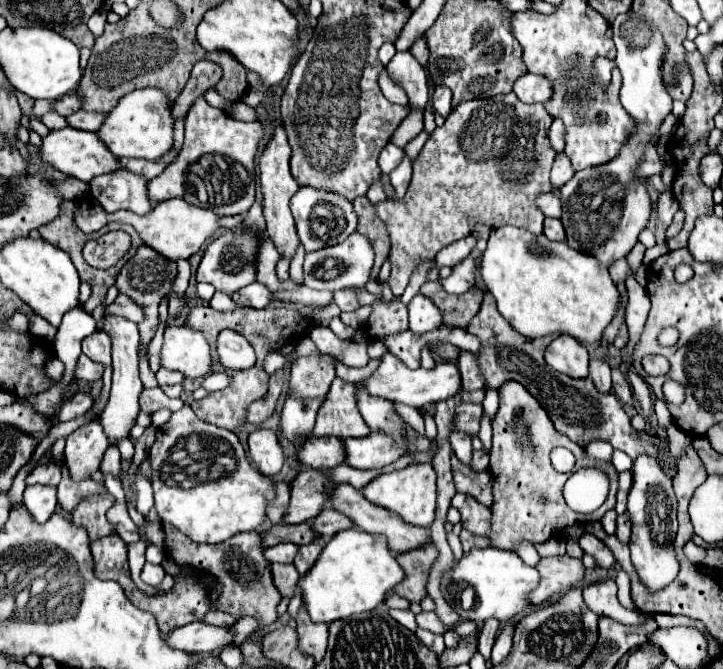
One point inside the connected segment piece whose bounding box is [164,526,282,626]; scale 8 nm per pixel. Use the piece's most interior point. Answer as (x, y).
(239, 564)

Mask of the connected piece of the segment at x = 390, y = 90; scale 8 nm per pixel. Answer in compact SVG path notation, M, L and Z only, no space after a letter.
M386 70L380 74L378 84L380 84L380 88L382 88L382 94L384 94L390 102L400 104L400 106L408 106L408 96L404 94L404 90L402 90L402 88L398 88L398 86L388 78Z

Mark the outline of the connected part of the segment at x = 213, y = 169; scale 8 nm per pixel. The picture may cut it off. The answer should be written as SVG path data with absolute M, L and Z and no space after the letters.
M200 98L190 108L184 128L186 134L180 154L160 176L148 182L150 202L184 198L188 204L212 210L218 216L246 214L254 202L254 156L262 136L260 122L232 120Z

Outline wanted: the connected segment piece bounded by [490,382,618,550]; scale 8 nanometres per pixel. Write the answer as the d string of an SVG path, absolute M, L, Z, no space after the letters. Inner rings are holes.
M506 382L498 388L500 394L500 408L492 422L494 436L490 448L490 472L494 476L494 508L492 508L492 534L490 542L496 548L512 550L512 546L520 540L538 544L546 542L560 532L560 528L568 524L588 524L600 520L608 510L616 504L616 488L618 488L618 472L614 470L612 462L596 462L588 460L580 446L574 446L564 434L556 432L548 414L538 404L538 400L518 382ZM554 428L554 430L552 430ZM556 446L568 448L576 456L576 466L572 472L560 474L550 464L550 452ZM596 466L608 476L610 490L608 496L592 514L578 514L564 504L562 486L566 480L580 468Z

